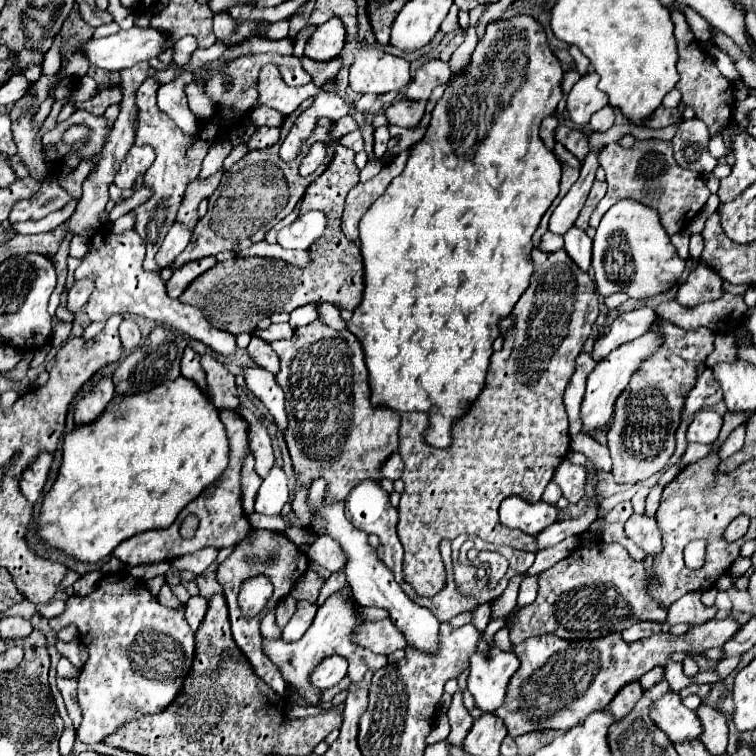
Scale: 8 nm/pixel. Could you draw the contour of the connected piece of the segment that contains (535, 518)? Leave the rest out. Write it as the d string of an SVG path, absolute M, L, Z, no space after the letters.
M506 498L500 506L500 522L508 528L518 528L526 534L540 534L546 526L556 522L556 506L546 502L522 502L520 498Z

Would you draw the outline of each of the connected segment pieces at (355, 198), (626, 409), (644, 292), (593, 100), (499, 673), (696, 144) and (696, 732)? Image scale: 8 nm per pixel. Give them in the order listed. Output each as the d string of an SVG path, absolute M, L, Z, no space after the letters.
M410 150L400 152L390 164L386 164L380 170L378 176L374 176L368 182L360 182L354 190L350 190L346 198L346 208L342 214L342 232L348 240L358 242L358 222L362 214L366 214L366 210L384 194L388 184L404 170L408 156L410 156Z
M656 316L656 320L652 322L652 326L660 326L656 332L662 336L662 344L656 352L652 352L640 366L638 370L632 374L628 386L620 392L616 404L614 404L614 418L612 418L612 426L608 430L608 450L612 456L612 466L614 466L614 480L618 484L638 484L654 474L658 474L670 460L670 456L676 450L676 440L674 440L674 432L680 424L680 414L684 408L684 398L688 396L688 392L696 386L696 370L700 364L704 364L704 360L708 358L708 354L714 350L714 334L706 328L698 328L698 330L682 330L670 322L666 322L664 318Z
M622 200L600 220L594 236L592 268L602 296L626 292L634 300L644 300L674 288L686 268L686 260L678 256L666 230L662 230L656 210L634 200Z
M590 72L590 74L582 76L576 82L576 86L572 88L572 92L568 94L566 110L568 110L570 120L576 126L586 126L590 122L592 114L608 104L606 94L602 94L602 90L598 90L598 80L600 80L598 74Z
M492 648L488 656L474 652L470 656L468 690L474 696L476 708L482 712L500 708L506 696L506 686L516 670L518 658L514 652L502 652L498 648Z
M684 120L672 138L676 162L694 172L712 172L718 166L718 160L710 156L708 142L710 132L702 120Z
M676 692L664 694L650 706L650 720L670 736L672 742L684 742L686 738L700 738L702 726L694 710L682 704Z

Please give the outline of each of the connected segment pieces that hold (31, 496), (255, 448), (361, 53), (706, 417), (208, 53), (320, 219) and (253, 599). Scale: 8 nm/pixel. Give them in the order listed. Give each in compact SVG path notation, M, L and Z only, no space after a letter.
M40 452L36 456L36 460L22 472L20 476L20 492L26 496L26 500L30 500L32 504L40 498L40 492L44 488L50 464L52 464L52 454L50 452Z
M238 406L238 410L242 412L242 418L248 422L248 442L250 442L250 452L256 458L256 474L264 478L270 472L270 466L274 466L270 436L266 428L260 424L260 420L246 406Z
M358 50L350 66L350 88L356 94L386 94L410 82L410 64L382 50Z
M700 410L696 412L692 424L688 426L688 442L712 444L718 438L720 428L722 428L722 416L718 412Z
M216 44L216 46L212 46L212 48L208 49L197 48L193 52L187 65L201 65L202 62L212 62L216 60L224 50L226 50L226 48L224 48L222 44Z
M310 212L304 216L298 216L298 220L278 234L278 244L282 248L290 250L308 250L310 244L322 236L326 228L326 216L322 212Z
M266 576L250 578L242 584L242 590L238 596L240 610L246 614L246 618L252 618L258 612L262 612L262 608L266 606L270 596L272 596L272 586Z

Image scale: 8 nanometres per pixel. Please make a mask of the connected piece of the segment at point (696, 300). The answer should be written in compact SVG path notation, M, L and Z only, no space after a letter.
M698 264L698 268L690 272L688 280L680 284L676 302L686 308L692 308L702 302L718 300L722 294L724 294L722 278L718 278L718 274L714 274L714 270L710 270L708 266Z

